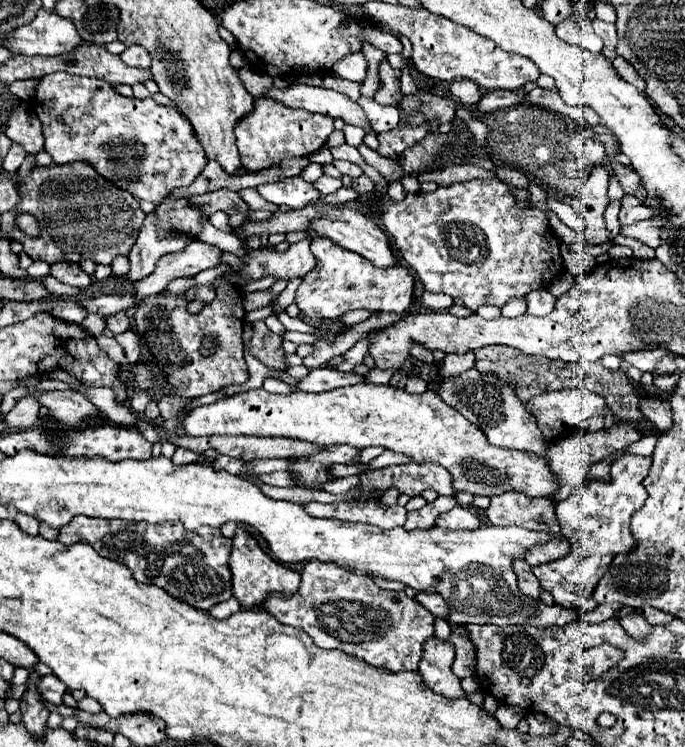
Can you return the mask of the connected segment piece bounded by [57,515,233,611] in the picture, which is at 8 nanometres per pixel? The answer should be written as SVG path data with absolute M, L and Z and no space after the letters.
M81 515L73 519L73 523L61 527L57 539L63 545L77 541L91 543L99 555L125 563L137 581L157 585L173 597L203 611L233 597L229 569L231 539L223 537L221 531L213 527L185 531L181 523L123 523Z

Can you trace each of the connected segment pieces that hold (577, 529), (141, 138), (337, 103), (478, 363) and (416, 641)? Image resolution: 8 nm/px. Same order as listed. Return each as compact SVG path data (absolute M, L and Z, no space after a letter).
M621 455L611 465L611 481L591 481L587 485L579 485L567 499L555 505L561 533L571 535L571 553L553 563L533 567L533 573L541 587L553 595L557 605L577 609L591 597L597 581L607 571L613 557L635 547L635 539L629 531L629 519L647 499L643 479L649 473L649 467L651 457Z
M45 75L39 81L37 97L39 99L39 119L43 123L45 135L45 151L53 157L57 165L85 161L89 163L101 177L109 179L115 187L129 191L135 199L145 199L159 205L165 195L173 189L191 185L197 175L205 169L207 159L205 151L201 151L201 143L193 139L193 127L185 115L181 115L173 107L161 107L151 97L135 99L123 97L101 79L77 77L77 75Z
M289 85L285 89L269 87L263 93L265 99L277 99L277 103L283 103L285 107L301 107L311 113L323 113L329 117L343 117L345 123L357 125L367 131L369 121L363 113L363 109L347 99L345 95L323 89L323 87L311 87L311 85Z
M489 345L481 347L475 353L475 369L481 373L493 373L497 375L503 383L509 383L515 391L515 395L527 403L531 397L541 395L545 391L557 391L557 389L569 389L569 387L585 387L583 381L587 381L585 371L581 373L579 363L561 363L561 361L549 361L533 355L525 355L513 347L505 345Z
M309 561L301 573L299 591L283 599L271 595L265 605L281 623L299 627L323 649L341 649L373 667L383 667L393 673L417 671L423 655L423 645L433 637L435 617L421 607L405 591L383 591L369 575L357 575L333 563Z

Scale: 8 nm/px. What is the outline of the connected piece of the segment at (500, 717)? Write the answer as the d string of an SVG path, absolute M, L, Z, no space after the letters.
M501 705L495 711L495 719L499 721L499 725L503 729L515 729L523 717L525 717L525 711L521 711L519 707L513 707L513 705Z

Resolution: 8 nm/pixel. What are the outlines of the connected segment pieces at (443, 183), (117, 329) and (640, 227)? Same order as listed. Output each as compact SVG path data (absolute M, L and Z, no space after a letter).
M451 163L447 167L425 171L419 175L419 181L433 181L439 187L447 187L461 181L473 181L473 179L499 179L499 177L493 171L483 171L475 165L459 165L459 163Z
M117 313L117 315L107 317L107 327L111 329L113 335L117 335L117 333L125 333L131 327L131 321L129 321L127 313Z
M637 221L631 225L621 225L619 233L625 237L633 237L639 239L641 243L649 245L649 247L657 247L659 245L659 229L661 223L651 223L651 221Z

